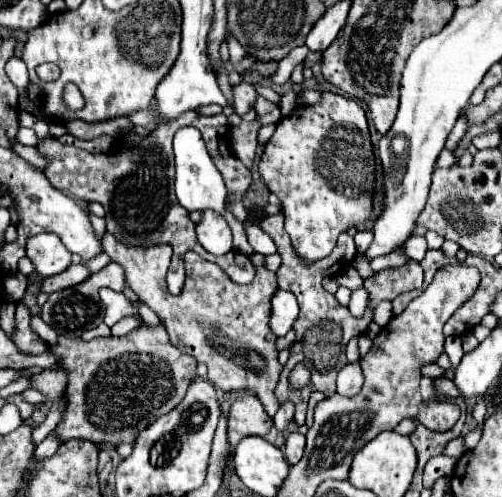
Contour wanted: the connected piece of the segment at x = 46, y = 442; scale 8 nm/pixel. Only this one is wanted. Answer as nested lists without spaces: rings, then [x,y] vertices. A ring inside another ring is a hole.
[[[49,433],[39,445],[37,445],[37,451],[35,451],[35,459],[45,459],[45,457],[51,457],[57,449],[59,449],[61,441],[57,437],[57,433]]]

